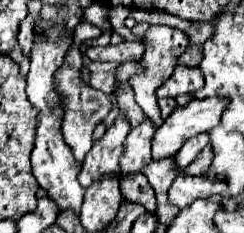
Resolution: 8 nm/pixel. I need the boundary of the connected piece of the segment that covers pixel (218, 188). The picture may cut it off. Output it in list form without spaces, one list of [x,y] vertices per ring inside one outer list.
[[[182,173],[174,180],[174,184],[170,186],[170,190],[168,190],[168,200],[170,200],[174,206],[178,206],[180,210],[184,210],[184,206],[190,206],[197,198],[209,198],[217,193],[225,195],[226,184],[211,184],[204,175],[191,176]]]

